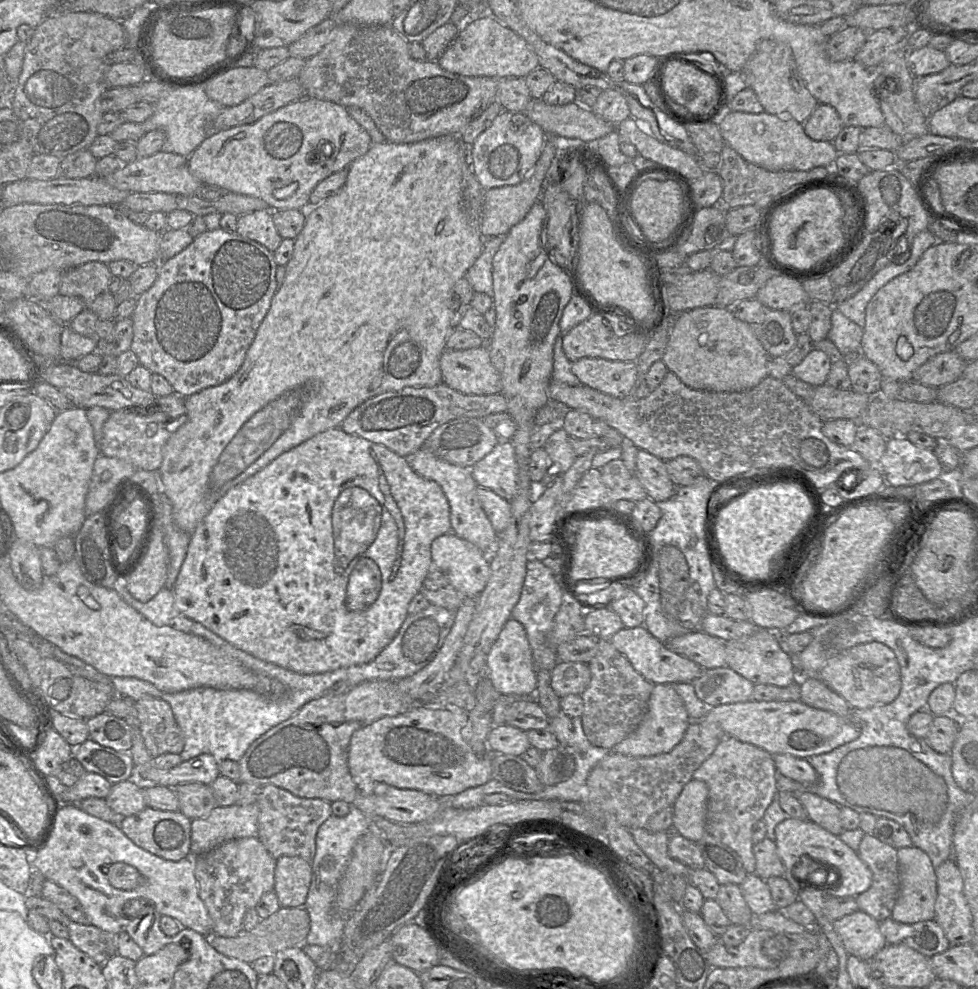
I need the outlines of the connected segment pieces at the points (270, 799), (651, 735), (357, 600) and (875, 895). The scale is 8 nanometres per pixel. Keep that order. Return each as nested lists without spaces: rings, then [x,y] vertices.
[[[263,786],[256,801],[259,808],[257,838],[274,859],[298,856],[312,864],[319,827],[332,815],[331,803],[319,798],[301,798],[274,786]]]
[[[655,684],[648,711],[638,728],[616,744],[611,751],[631,757],[650,757],[670,752],[684,737],[691,724],[685,704],[671,684]]]
[[[334,427],[318,433],[294,448],[280,454],[257,473],[230,488],[214,504],[209,513],[201,520],[194,531],[190,534],[190,541],[185,559],[172,587],[175,597],[175,605],[186,617],[199,622],[236,648],[243,650],[261,660],[273,663],[296,673],[317,674],[333,671],[343,667],[365,664],[372,661],[393,640],[399,631],[401,625],[408,616],[407,609],[410,601],[417,593],[419,593],[425,577],[433,567],[431,558],[431,544],[433,540],[441,535],[450,533],[451,530],[449,502],[438,483],[420,476],[412,469],[406,457],[398,455],[386,446],[371,442],[357,435],[348,434],[340,427]]]
[[[865,834],[860,842],[857,853],[872,872],[871,886],[865,892],[855,897],[858,910],[869,914],[880,922],[891,917],[900,891],[897,849],[882,842],[873,835]]]

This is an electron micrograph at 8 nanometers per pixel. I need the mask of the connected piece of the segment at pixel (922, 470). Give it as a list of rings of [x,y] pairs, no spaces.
[[[905,436],[888,438],[878,466],[891,486],[918,486],[944,476],[933,450],[917,447]]]

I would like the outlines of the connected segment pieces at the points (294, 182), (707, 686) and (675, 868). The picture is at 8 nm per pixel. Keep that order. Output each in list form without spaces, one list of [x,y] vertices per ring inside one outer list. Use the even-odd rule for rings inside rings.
[[[302,98],[254,123],[209,135],[188,157],[188,167],[203,185],[213,185],[224,192],[260,198],[272,211],[308,210],[309,197],[316,185],[333,173],[348,168],[369,150],[371,144],[370,135],[350,116],[346,107],[330,101]]]
[[[728,666],[704,670],[693,684],[698,698],[713,707],[752,700],[755,685]]]
[[[645,827],[630,829],[634,841],[655,867],[662,872],[677,876],[688,876],[690,868],[669,855],[670,831],[651,832]]]

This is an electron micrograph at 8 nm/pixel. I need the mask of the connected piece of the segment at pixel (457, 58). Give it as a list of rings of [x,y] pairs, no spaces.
[[[489,13],[467,21],[436,62],[450,73],[496,79],[524,78],[539,67],[537,55],[526,41]]]

